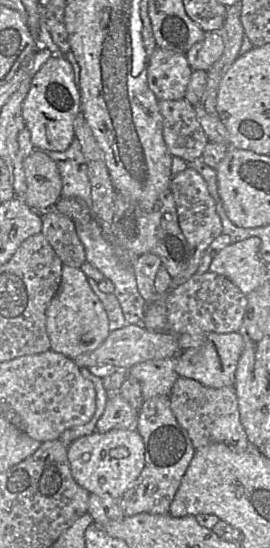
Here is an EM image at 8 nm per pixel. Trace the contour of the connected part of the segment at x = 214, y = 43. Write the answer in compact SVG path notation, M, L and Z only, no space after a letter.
M209 32L189 49L186 57L193 71L208 71L220 59L223 52L224 41L221 34Z

